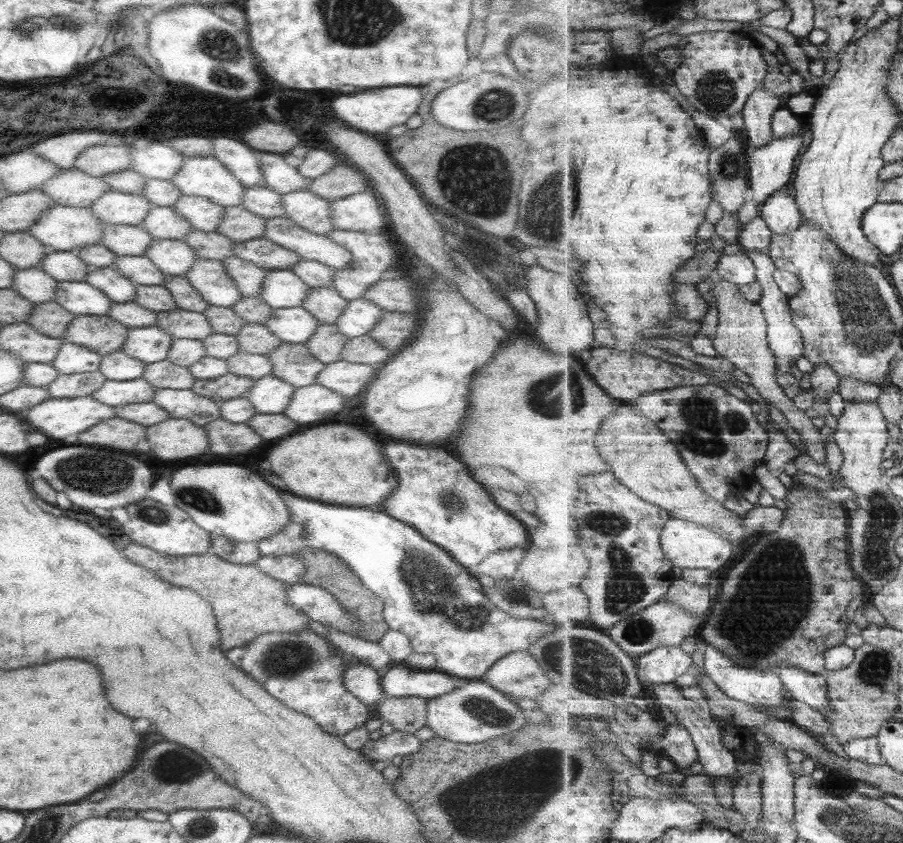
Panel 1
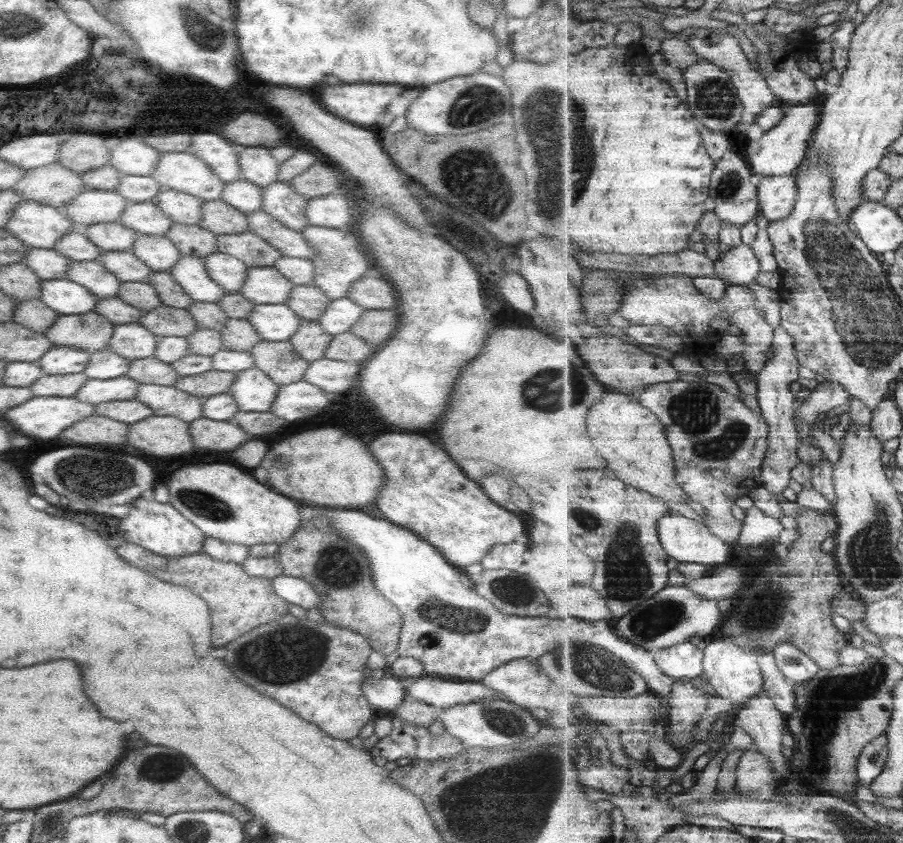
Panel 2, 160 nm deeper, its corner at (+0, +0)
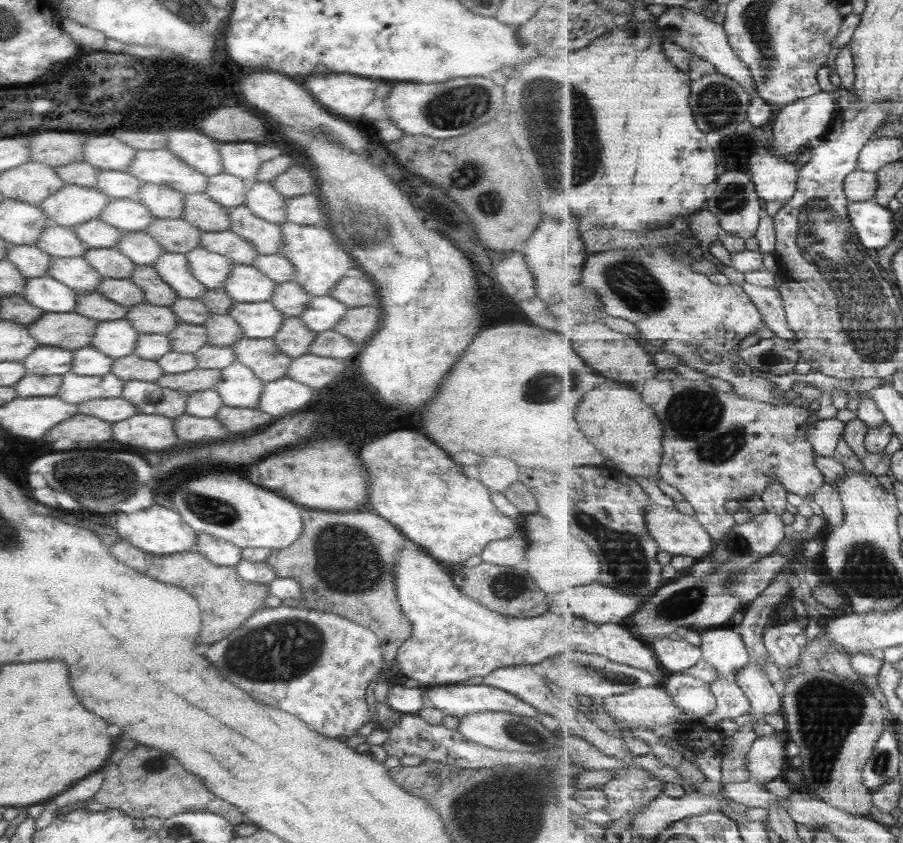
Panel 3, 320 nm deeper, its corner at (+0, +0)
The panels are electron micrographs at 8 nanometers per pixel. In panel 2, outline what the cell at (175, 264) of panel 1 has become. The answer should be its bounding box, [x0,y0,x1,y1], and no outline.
[131,234,179,272]

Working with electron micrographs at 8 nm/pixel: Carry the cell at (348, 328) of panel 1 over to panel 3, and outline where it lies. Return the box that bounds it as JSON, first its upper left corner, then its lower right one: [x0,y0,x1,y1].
[298,296,346,333]

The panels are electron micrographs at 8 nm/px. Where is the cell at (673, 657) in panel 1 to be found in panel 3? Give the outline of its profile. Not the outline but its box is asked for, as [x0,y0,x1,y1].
[650,638,703,674]

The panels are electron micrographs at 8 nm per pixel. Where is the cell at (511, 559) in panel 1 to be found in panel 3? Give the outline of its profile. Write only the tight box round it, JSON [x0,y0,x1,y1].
[481,533,529,567]

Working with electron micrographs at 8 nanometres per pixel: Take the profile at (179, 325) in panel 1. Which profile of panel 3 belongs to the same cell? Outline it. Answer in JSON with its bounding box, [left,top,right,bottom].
[124,303,179,335]

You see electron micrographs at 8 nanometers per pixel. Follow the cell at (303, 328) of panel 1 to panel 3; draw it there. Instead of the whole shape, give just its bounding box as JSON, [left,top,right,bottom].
[228,301,284,338]

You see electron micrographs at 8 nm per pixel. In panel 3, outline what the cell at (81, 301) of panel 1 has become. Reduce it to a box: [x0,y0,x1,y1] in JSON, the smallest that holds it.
[22,275,77,313]

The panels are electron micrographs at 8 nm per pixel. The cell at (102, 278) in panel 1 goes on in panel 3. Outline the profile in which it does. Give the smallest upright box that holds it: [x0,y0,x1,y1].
[47,257,100,294]

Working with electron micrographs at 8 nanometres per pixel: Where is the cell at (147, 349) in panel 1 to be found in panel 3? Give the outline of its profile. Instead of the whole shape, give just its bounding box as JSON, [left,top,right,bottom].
[89,318,138,359]

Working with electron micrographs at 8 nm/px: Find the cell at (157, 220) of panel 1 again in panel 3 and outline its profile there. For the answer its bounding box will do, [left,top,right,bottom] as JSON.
[97,198,151,233]

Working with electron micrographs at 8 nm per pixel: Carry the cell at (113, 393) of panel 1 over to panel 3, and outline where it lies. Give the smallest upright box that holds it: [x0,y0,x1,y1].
[55,372,124,404]

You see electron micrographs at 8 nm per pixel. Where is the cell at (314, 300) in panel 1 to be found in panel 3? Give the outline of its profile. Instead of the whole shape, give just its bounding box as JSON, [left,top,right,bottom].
[268,281,311,317]

